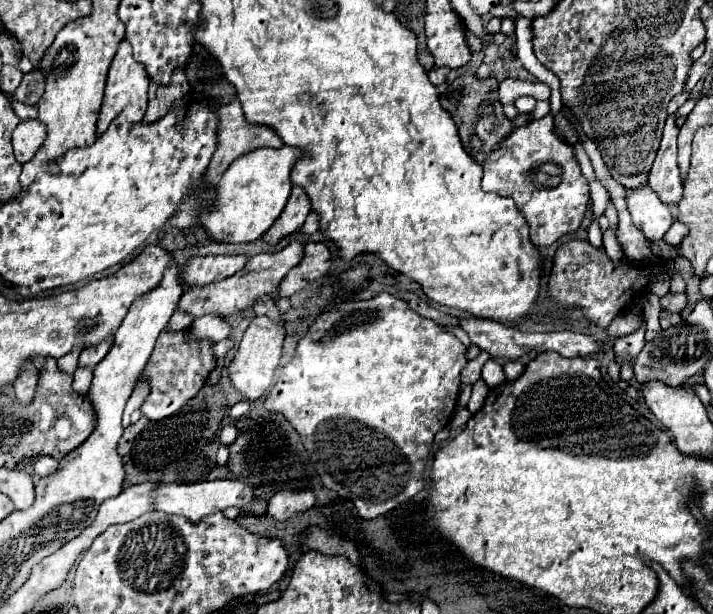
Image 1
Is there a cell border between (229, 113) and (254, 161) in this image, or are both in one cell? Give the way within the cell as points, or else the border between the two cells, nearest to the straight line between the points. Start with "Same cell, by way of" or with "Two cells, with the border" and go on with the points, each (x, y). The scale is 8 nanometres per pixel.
Two cells, with the border (220, 181), (222, 174), (228, 169), (228, 166), (240, 156), (256, 151), (258, 148), (270, 147), (278, 149), (285, 145)

